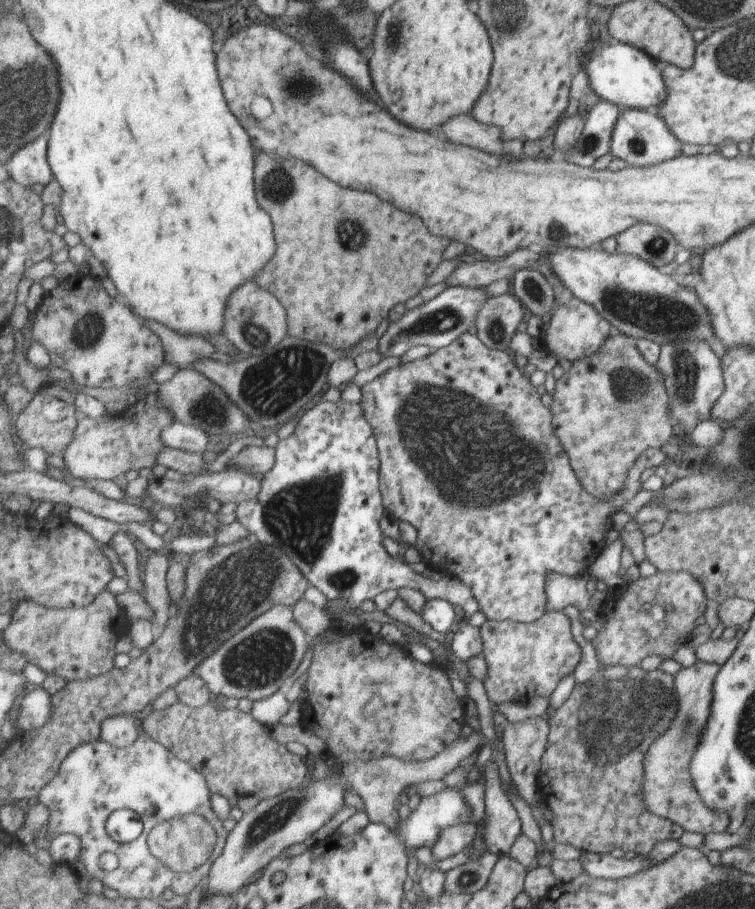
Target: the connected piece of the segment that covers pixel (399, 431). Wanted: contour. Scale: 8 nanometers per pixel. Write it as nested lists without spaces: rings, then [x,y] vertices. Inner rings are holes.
[[[472,331],[462,334],[449,346],[433,350],[425,358],[387,370],[370,383],[361,386],[361,404],[365,408],[367,420],[370,421],[378,437],[378,452],[381,461],[380,489],[386,510],[393,513],[398,520],[409,522],[417,530],[417,540],[414,546],[420,554],[423,554],[425,558],[429,556],[429,560],[437,568],[445,570],[451,576],[456,576],[471,588],[487,620],[512,620],[525,624],[533,623],[546,614],[545,574],[553,571],[567,576],[579,576],[583,571],[589,570],[599,553],[605,548],[603,539],[607,531],[612,528],[612,515],[621,512],[619,511],[621,505],[629,502],[639,492],[641,488],[639,480],[641,480],[641,472],[645,470],[645,466],[666,462],[666,456],[661,448],[648,448],[635,460],[622,490],[609,501],[603,503],[598,501],[590,492],[587,492],[574,471],[570,456],[554,428],[554,412],[551,406],[545,406],[541,402],[541,395],[537,392],[537,387],[529,382],[528,374],[529,370],[521,374],[521,370],[515,366],[515,359],[509,351],[489,348],[476,332]],[[441,448],[445,448],[445,464],[437,464],[437,458],[439,458],[437,454]]]

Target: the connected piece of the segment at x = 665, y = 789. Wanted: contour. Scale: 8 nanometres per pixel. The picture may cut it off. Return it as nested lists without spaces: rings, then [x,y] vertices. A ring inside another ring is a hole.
[[[697,661],[675,674],[678,718],[674,719],[666,731],[651,744],[643,758],[643,767],[646,768],[646,794],[643,795],[643,802],[648,811],[679,825],[684,831],[701,836],[709,833],[719,835],[729,824],[724,811],[712,811],[702,803],[689,773],[691,755],[694,754],[694,748],[698,747],[703,725],[706,723],[707,715],[710,715],[714,676],[718,668],[719,665]]]

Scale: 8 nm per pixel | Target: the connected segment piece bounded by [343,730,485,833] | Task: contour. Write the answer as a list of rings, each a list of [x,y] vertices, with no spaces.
[[[472,730],[466,737],[459,737],[454,740],[445,751],[440,752],[433,759],[419,763],[412,763],[391,756],[383,756],[381,759],[377,758],[371,761],[355,759],[345,764],[343,775],[350,790],[363,800],[364,810],[369,815],[370,822],[384,824],[389,830],[397,833],[400,829],[397,798],[399,798],[403,788],[425,780],[442,780],[446,774],[455,770],[465,758],[476,754],[484,742],[485,739],[481,731]]]

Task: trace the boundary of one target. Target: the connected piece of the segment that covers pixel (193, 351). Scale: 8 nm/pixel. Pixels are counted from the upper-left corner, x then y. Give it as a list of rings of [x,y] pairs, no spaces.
[[[145,321],[161,339],[165,362],[178,366],[179,370],[194,368],[201,359],[215,352],[213,344],[203,337],[182,335],[161,323]]]

